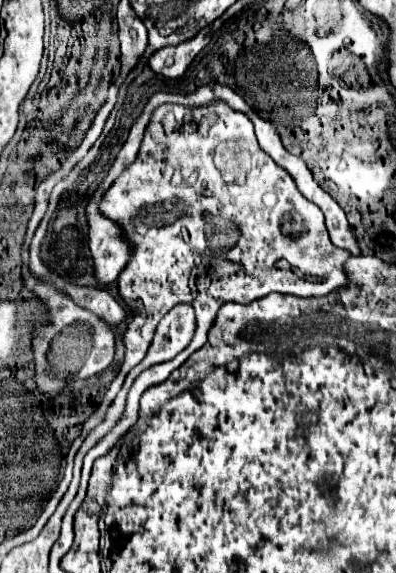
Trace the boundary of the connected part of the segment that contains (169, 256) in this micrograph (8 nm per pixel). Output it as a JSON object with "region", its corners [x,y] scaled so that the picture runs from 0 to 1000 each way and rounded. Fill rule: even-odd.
{"region":[[[533,180],[533,183],[523,183],[523,187],[503,188],[503,190],[467,187],[449,182],[417,182],[412,183],[412,187],[402,187],[402,190],[391,194],[391,204],[381,204],[381,218],[376,218],[376,222],[371,222],[371,229],[366,229],[366,243],[361,243],[361,250],[356,250],[356,264],[351,264],[351,271],[361,274],[361,305],[346,305],[346,309],[341,309],[341,305],[331,302],[331,291],[326,291],[326,295],[321,295],[321,302],[306,302],[306,309],[301,309],[301,312],[295,312],[295,316],[290,316],[290,319],[285,319],[285,323],[275,326],[275,333],[265,337],[265,344],[260,344],[260,351],[255,351],[255,372],[260,372],[265,379],[280,379],[285,386],[301,386],[301,389],[311,393],[311,400],[316,400],[316,407],[321,407],[321,417],[326,417],[326,421],[331,421],[331,424],[341,428],[341,435],[346,435],[346,438],[341,438],[341,449],[336,449],[336,452],[326,455],[326,462],[321,462],[321,469],[316,469],[316,473],[311,473],[311,476],[301,480],[301,487],[295,487],[295,497],[301,497],[301,515],[306,515],[306,518],[316,522],[316,532],[326,536],[326,543],[331,543],[331,546],[336,546],[341,553],[336,553],[336,560],[326,564],[326,571],[321,571],[321,578],[316,578],[316,585],[311,585],[311,599],[316,599],[316,609],[321,609],[321,613],[316,613],[316,634],[306,637],[306,647],[301,647],[301,654],[295,654],[295,658],[285,661],[285,668],[280,668],[280,675],[275,675],[275,682],[265,686],[265,693],[260,693],[260,703],[250,707],[250,721],[240,721],[240,728],[230,728],[230,731],[240,731],[240,735],[260,735],[260,728],[265,728],[265,721],[270,721],[270,714],[280,710],[280,703],[285,703],[285,696],[290,696],[290,689],[301,686],[301,679],[306,679],[306,672],[311,672],[311,661],[316,661],[316,654],[321,654],[321,651],[326,651],[326,647],[331,647],[331,644],[336,644],[336,640],[341,640],[341,637],[346,637],[346,634],[351,634],[351,630],[356,630],[356,627],[366,623],[366,616],[371,616],[371,609],[376,609],[376,602],[381,602],[381,592],[386,592],[386,585],[391,585],[391,574],[396,574],[396,564],[402,564],[402,560],[412,557],[412,550],[417,550],[417,546],[422,546],[427,539],[437,539],[437,536],[442,536],[447,529],[462,529],[462,525],[467,525],[467,529],[482,529],[482,525],[487,525],[487,515],[482,515],[482,504],[477,504],[477,480],[482,480],[482,469],[492,466],[492,455],[497,455],[497,449],[503,449],[503,459],[518,459],[518,452],[513,452],[513,449],[503,445],[503,438],[518,438],[518,442],[523,442],[523,449],[528,449],[528,455],[533,455],[533,462],[523,462],[523,469],[518,469],[518,476],[508,476],[508,480],[503,480],[503,487],[497,487],[497,501],[503,501],[503,511],[492,515],[492,525],[487,525],[487,536],[492,536],[492,543],[497,543],[497,578],[492,578],[492,588],[487,588],[487,595],[482,595],[482,602],[477,602],[472,609],[462,609],[462,613],[457,613],[457,616],[452,616],[452,620],[442,623],[442,627],[432,627],[432,630],[422,630],[422,634],[402,634],[402,637],[386,637],[381,644],[371,644],[371,647],[361,647],[361,651],[356,651],[356,654],[351,654],[351,658],[341,661],[341,668],[336,668],[336,675],[331,675],[331,682],[326,682],[326,689],[321,689],[321,714],[316,714],[316,724],[311,724],[311,731],[306,731],[306,735],[301,735],[301,738],[290,742],[290,749],[285,749],[285,752],[280,752],[275,759],[265,759],[265,763],[260,763],[260,766],[255,766],[255,770],[250,770],[250,773],[245,773],[245,777],[240,777],[240,780],[235,780],[235,784],[230,784],[225,791],[220,791],[220,794],[215,794],[215,805],[210,805],[210,825],[205,825],[205,832],[215,832],[215,836],[225,836],[225,825],[230,825],[230,815],[235,815],[235,808],[240,808],[240,801],[245,801],[245,798],[255,798],[255,794],[270,794],[270,791],[275,791],[275,787],[280,787],[280,784],[285,784],[285,780],[295,777],[295,770],[301,770],[306,763],[316,763],[316,759],[321,759],[321,756],[331,752],[331,745],[336,745],[336,742],[346,738],[346,731],[351,731],[351,696],[356,696],[356,689],[361,689],[361,682],[366,682],[366,679],[376,679],[381,672],[402,672],[407,665],[417,665],[417,661],[422,661],[422,658],[432,654],[432,647],[442,647],[447,640],[457,640],[457,637],[462,637],[462,630],[467,630],[467,627],[472,627],[472,623],[477,623],[482,616],[492,616],[497,609],[508,609],[508,606],[513,606],[513,599],[523,595],[523,578],[528,578],[528,574],[538,571],[538,564],[543,564],[543,553],[548,553],[548,539],[553,539],[553,536],[558,536],[563,529],[573,529],[573,525],[598,525],[598,529],[621,532],[634,529],[636,525],[644,525],[646,522],[654,522],[654,518],[669,518],[669,515],[679,515],[679,511],[689,511],[689,508],[699,508],[699,511],[730,511],[730,515],[750,515],[750,518],[811,518],[811,515],[826,515],[826,511],[836,511],[841,504],[856,504],[856,501],[866,501],[866,497],[871,497],[871,455],[876,455],[876,452],[886,449],[886,442],[881,442],[881,438],[871,438],[871,435],[856,435],[856,431],[846,431],[846,428],[836,424],[836,417],[831,417],[831,407],[826,407],[826,400],[821,400],[821,386],[816,386],[816,372],[811,372],[811,365],[806,365],[806,361],[801,361],[795,354],[785,354],[780,347],[770,347],[770,344],[765,344],[765,340],[760,340],[760,337],[755,337],[755,333],[745,330],[745,319],[740,319],[740,312],[735,312],[735,305],[730,305],[730,302],[725,302],[720,295],[710,295],[710,291],[705,291],[705,288],[699,288],[699,284],[694,284],[694,281],[689,281],[689,277],[684,277],[684,274],[679,274],[679,271],[674,271],[674,267],[669,267],[669,264],[664,264],[664,260],[654,257],[654,250],[649,250],[649,239],[644,239],[644,232],[639,232],[639,215],[634,215],[634,211],[629,211],[629,208],[624,208],[624,204],[619,204],[619,201],[614,201],[614,197],[606,194],[588,194],[588,190],[578,190],[573,183],[563,183],[563,180]],[[427,195],[434,195],[437,201],[442,201],[442,208],[452,208],[452,229],[442,227],[422,234],[417,232],[417,222],[412,222],[412,208],[422,204],[422,199]],[[578,389],[593,389],[593,393],[598,393],[598,403],[588,403],[588,415],[593,414],[593,417],[588,417],[588,424],[573,426],[573,429],[566,429],[563,426],[553,426],[553,421],[548,424],[538,424],[538,421],[543,421],[543,410],[548,410],[548,407],[558,407],[558,403],[573,403],[573,400],[583,400],[583,393],[578,393]],[[462,396],[467,396],[467,400],[477,403],[477,410],[482,410],[482,403],[497,403],[497,407],[503,407],[503,414],[492,414],[492,417],[482,417],[482,421],[472,424],[472,421],[462,417],[462,407],[457,407],[457,400],[462,400]],[[710,452],[720,452],[720,455],[730,455],[730,462],[735,462],[735,466],[745,466],[745,469],[755,469],[755,473],[760,473],[765,480],[740,480],[740,473],[720,473],[720,469],[699,469],[699,455],[710,455]]]}

